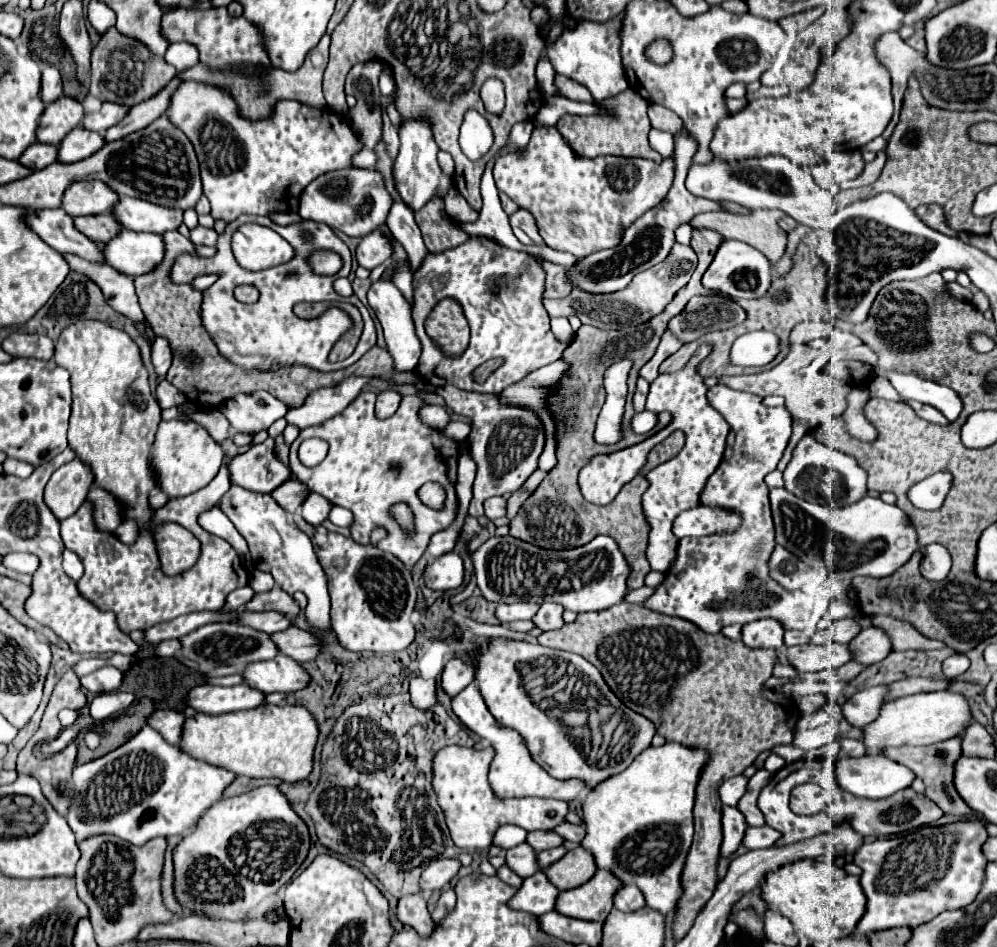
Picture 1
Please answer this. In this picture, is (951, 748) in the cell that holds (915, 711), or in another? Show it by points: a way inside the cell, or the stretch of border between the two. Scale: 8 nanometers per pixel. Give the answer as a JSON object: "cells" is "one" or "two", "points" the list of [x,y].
{"cells":"two","points":[[884,754],[884,751],[886,751],[887,748],[928,746],[931,744],[936,744],[937,742],[943,740],[947,740],[947,738],[962,735]]}

